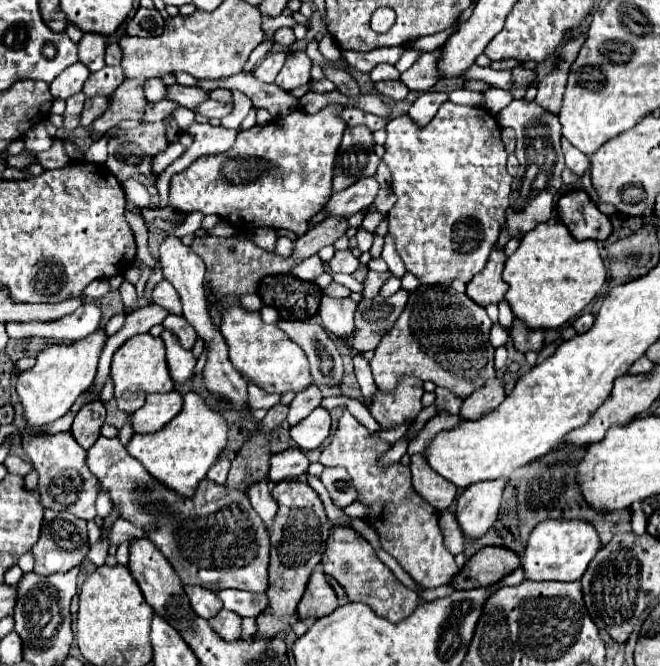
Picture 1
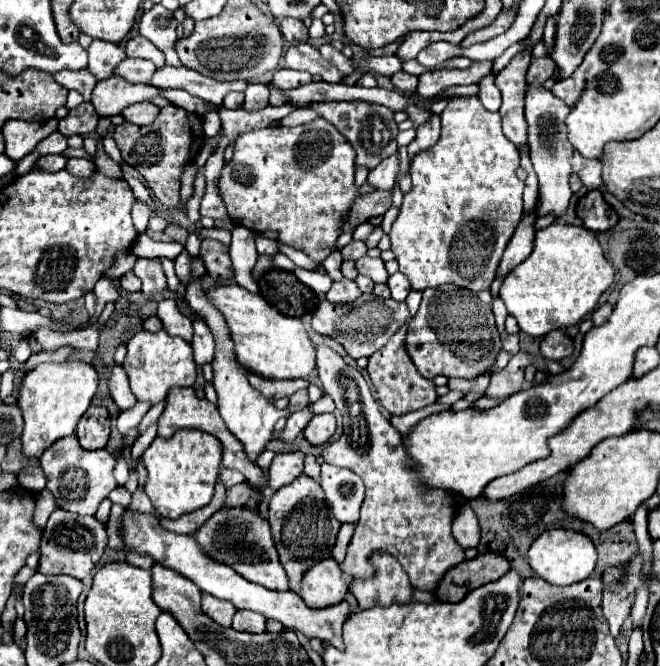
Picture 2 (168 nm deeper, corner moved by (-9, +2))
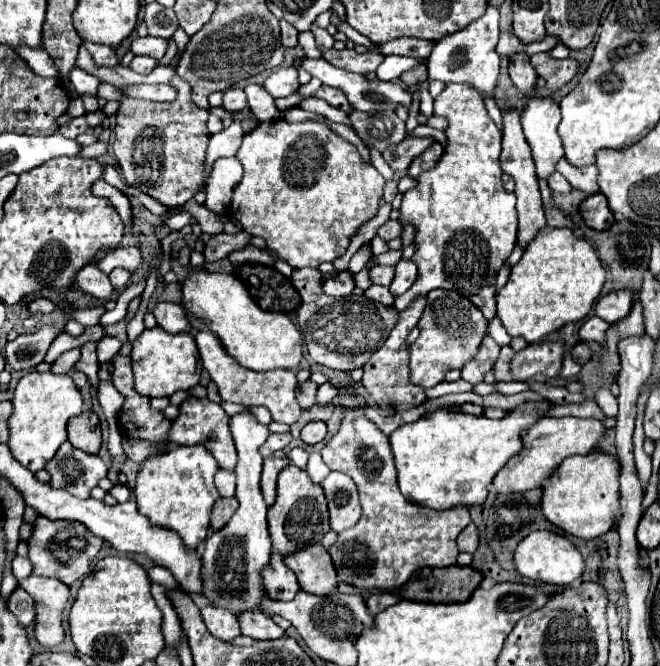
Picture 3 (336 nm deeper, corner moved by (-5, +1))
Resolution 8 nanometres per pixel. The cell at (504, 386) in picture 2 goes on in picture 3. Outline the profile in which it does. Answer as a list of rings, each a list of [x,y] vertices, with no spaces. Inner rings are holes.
[[[545,340],[517,352],[511,362],[511,374],[517,382],[525,382],[535,374],[555,378],[563,366],[563,340]]]

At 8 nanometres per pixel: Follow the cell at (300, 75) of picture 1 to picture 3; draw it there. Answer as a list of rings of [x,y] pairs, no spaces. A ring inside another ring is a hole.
[[[293,66],[273,70],[273,72],[265,78],[263,88],[265,88],[273,98],[289,96],[291,92],[295,92],[295,90],[299,88],[299,82],[297,82],[297,70],[295,70]]]

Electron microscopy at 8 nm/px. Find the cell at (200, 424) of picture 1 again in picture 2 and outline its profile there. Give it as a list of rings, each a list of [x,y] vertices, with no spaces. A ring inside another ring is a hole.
[[[183,429],[183,431],[177,431],[171,439],[159,439],[157,437],[147,447],[147,451],[143,453],[143,463],[145,463],[147,473],[149,473],[147,483],[145,483],[145,493],[149,495],[153,507],[157,509],[157,513],[163,515],[163,517],[177,519],[183,513],[205,507],[213,497],[213,487],[215,487],[219,467],[221,467],[221,451],[223,451],[223,447],[219,445],[219,441],[213,435],[207,435],[205,431]]]

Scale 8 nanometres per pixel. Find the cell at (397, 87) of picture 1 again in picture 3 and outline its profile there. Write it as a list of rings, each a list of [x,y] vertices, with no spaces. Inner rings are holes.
[[[417,64],[411,70],[407,70],[407,72],[401,74],[401,82],[405,86],[409,86],[409,88],[415,88],[415,86],[419,86],[425,80],[427,80],[427,66],[425,64]]]

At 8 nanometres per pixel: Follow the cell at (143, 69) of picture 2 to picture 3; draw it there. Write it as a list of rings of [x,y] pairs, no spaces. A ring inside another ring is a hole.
[[[135,56],[133,62],[129,64],[129,68],[131,68],[133,72],[137,72],[137,74],[147,74],[147,72],[151,72],[155,66],[157,66],[157,60],[151,58],[151,56]]]

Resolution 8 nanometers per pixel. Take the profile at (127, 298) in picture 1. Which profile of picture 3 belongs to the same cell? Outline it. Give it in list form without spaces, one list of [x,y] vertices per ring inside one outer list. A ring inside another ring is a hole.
[[[115,268],[115,270],[109,274],[109,278],[111,278],[111,284],[113,284],[115,288],[121,288],[121,290],[131,282],[131,274],[129,274],[125,268]]]

